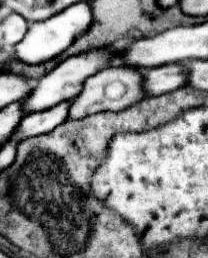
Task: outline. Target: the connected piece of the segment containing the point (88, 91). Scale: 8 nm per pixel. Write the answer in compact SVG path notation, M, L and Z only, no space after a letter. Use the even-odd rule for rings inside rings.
M106 67L106 69L98 71L96 75L88 77L84 81L80 93L74 99L70 99L66 121L82 119L86 115L100 113L100 111L120 111L122 107L128 107L128 105L140 101L142 97L144 97L144 93L142 93L142 69L136 69L136 67Z

